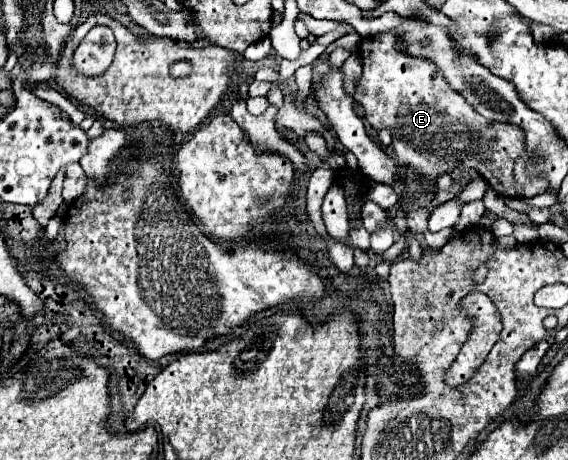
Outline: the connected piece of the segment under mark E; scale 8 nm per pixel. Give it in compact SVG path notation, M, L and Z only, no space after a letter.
M397 30L381 32L369 38L363 38L359 44L359 52L363 54L363 76L357 84L353 98L365 108L365 118L371 122L375 130L389 128L393 136L393 152L397 162L403 168L411 168L417 176L423 190L435 190L437 178L443 174L451 174L455 168L475 168L481 176L489 182L489 186L499 196L522 196L533 198L547 190L547 180L543 176L531 178L527 176L526 166L528 154L526 152L525 134L517 130L517 126L509 126L505 122L489 122L481 118L455 90L449 90L441 72L433 68L429 60L413 58L399 52L397 44Z

